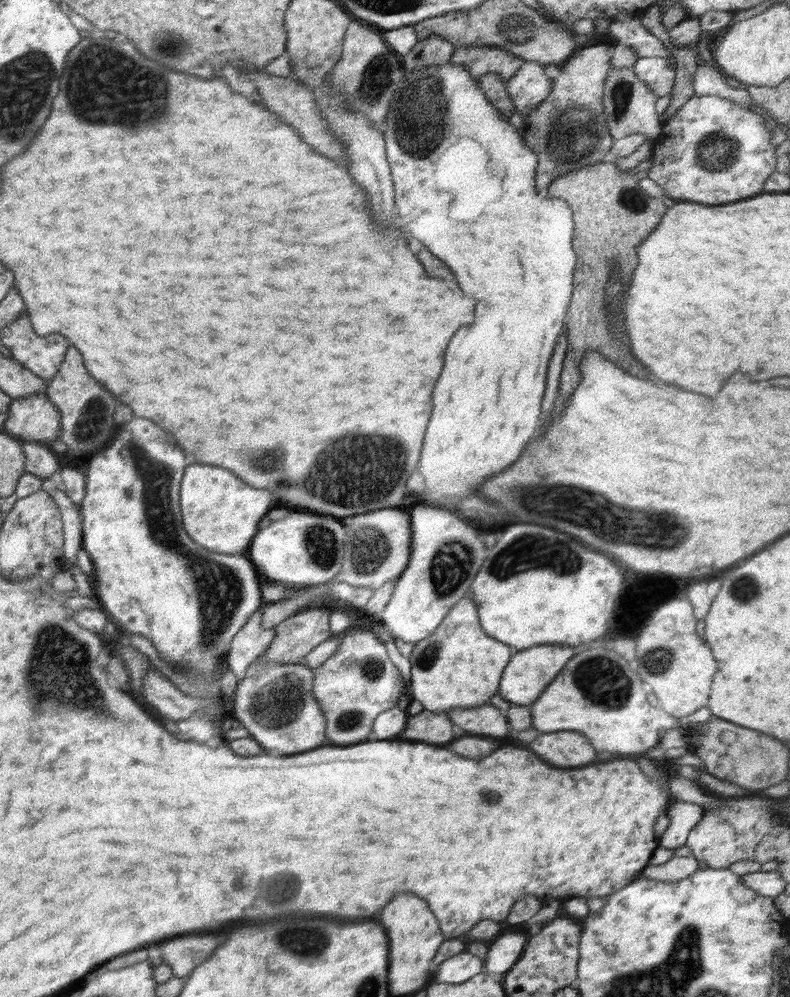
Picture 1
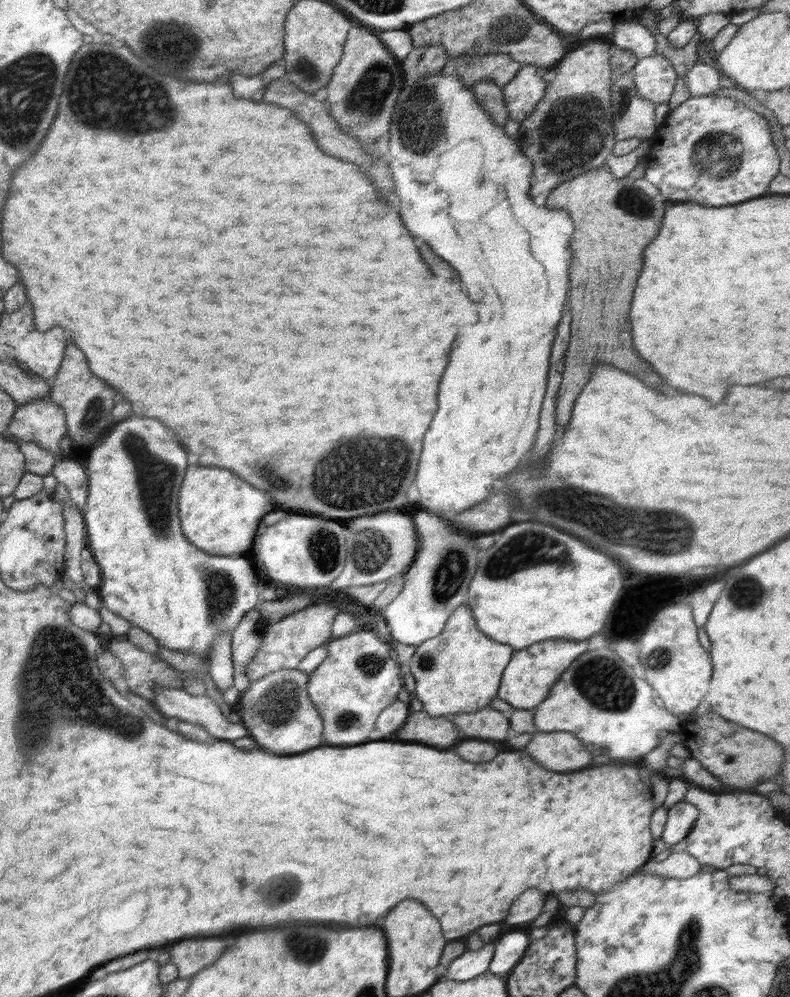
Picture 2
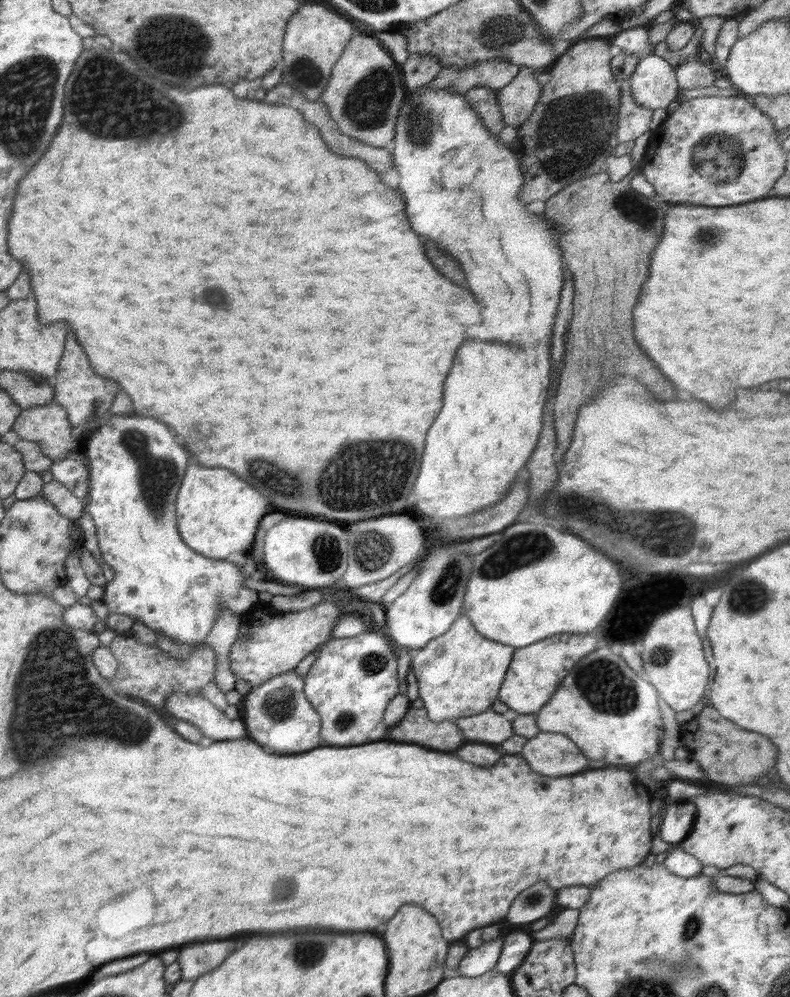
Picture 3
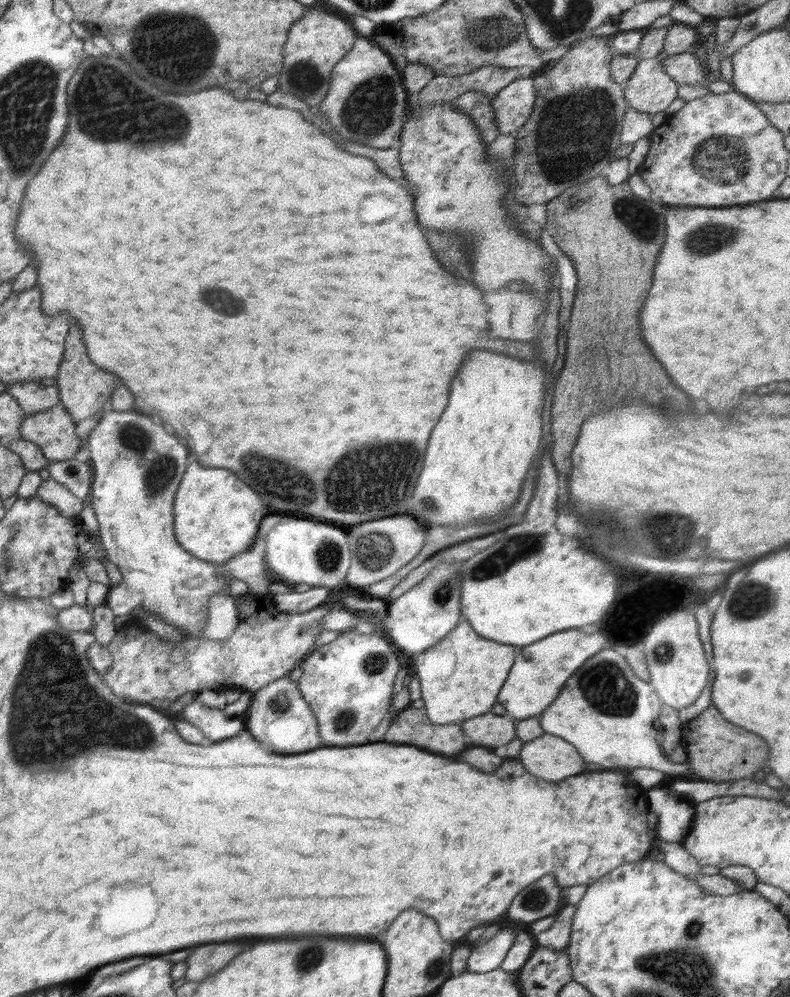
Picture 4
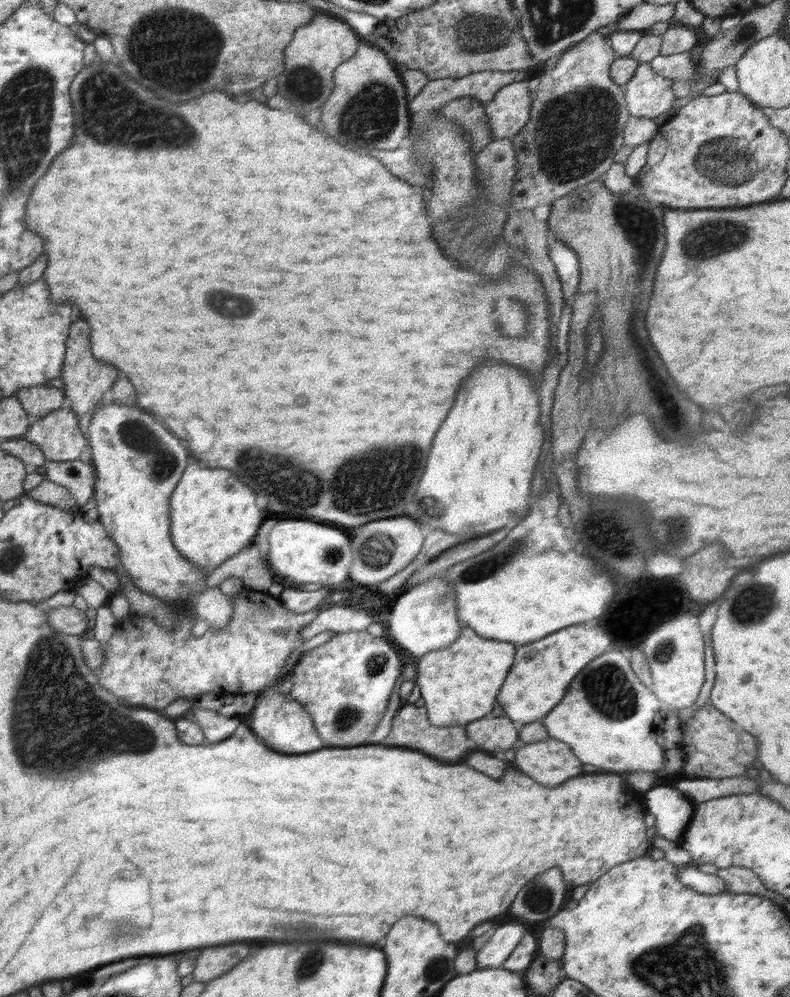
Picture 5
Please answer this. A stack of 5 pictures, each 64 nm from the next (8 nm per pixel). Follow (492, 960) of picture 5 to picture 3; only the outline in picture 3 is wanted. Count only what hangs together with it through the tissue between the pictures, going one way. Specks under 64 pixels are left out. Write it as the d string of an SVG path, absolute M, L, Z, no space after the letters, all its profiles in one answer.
M500 935L490 942L483 943L478 948L470 949L468 954L460 960L458 969L452 975L473 978L492 971L500 958L502 948L504 948L504 938L504 935Z

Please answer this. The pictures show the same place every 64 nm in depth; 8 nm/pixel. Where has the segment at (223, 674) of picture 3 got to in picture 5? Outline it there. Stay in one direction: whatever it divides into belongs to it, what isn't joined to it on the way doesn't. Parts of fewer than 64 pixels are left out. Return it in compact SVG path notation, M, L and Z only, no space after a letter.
M210 588L192 597L193 606L200 619L206 620L210 630L223 630L232 617L232 598L220 588Z

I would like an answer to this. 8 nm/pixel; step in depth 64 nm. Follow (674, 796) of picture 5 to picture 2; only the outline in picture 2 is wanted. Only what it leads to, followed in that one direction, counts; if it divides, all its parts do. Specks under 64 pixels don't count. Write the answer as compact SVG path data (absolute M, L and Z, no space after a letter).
M683 800L667 810L667 821L661 835L662 842L679 845L698 819L698 807Z

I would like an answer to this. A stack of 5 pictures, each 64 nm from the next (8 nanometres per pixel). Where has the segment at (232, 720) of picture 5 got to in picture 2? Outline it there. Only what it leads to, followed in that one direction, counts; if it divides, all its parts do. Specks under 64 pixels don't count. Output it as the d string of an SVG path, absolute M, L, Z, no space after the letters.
M150 688L154 695L157 712L162 712L167 718L178 718L180 721L200 724L212 740L234 741L248 735L248 729L240 723L232 723L224 717L220 707L205 695L193 696L184 689Z

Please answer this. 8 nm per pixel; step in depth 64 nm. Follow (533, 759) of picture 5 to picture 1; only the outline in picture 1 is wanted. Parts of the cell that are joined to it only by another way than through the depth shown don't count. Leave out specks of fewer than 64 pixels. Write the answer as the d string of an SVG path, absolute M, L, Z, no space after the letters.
M577 731L541 733L525 744L540 760L554 768L586 767L597 759L590 740Z

